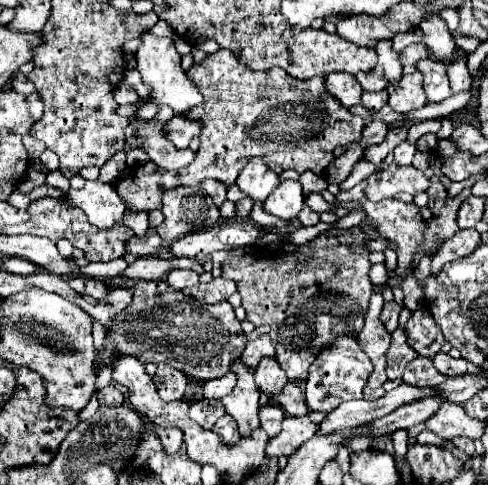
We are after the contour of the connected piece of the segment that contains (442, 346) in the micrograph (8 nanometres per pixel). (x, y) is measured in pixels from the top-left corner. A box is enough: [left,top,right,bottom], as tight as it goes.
[407,308,451,358]

